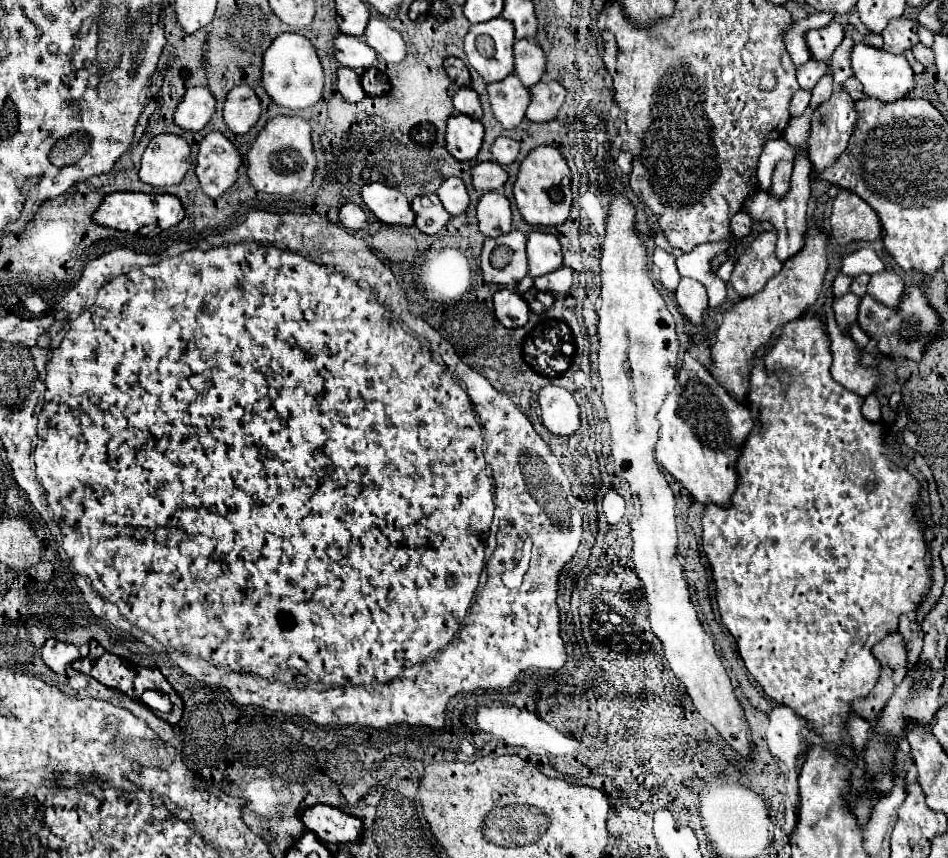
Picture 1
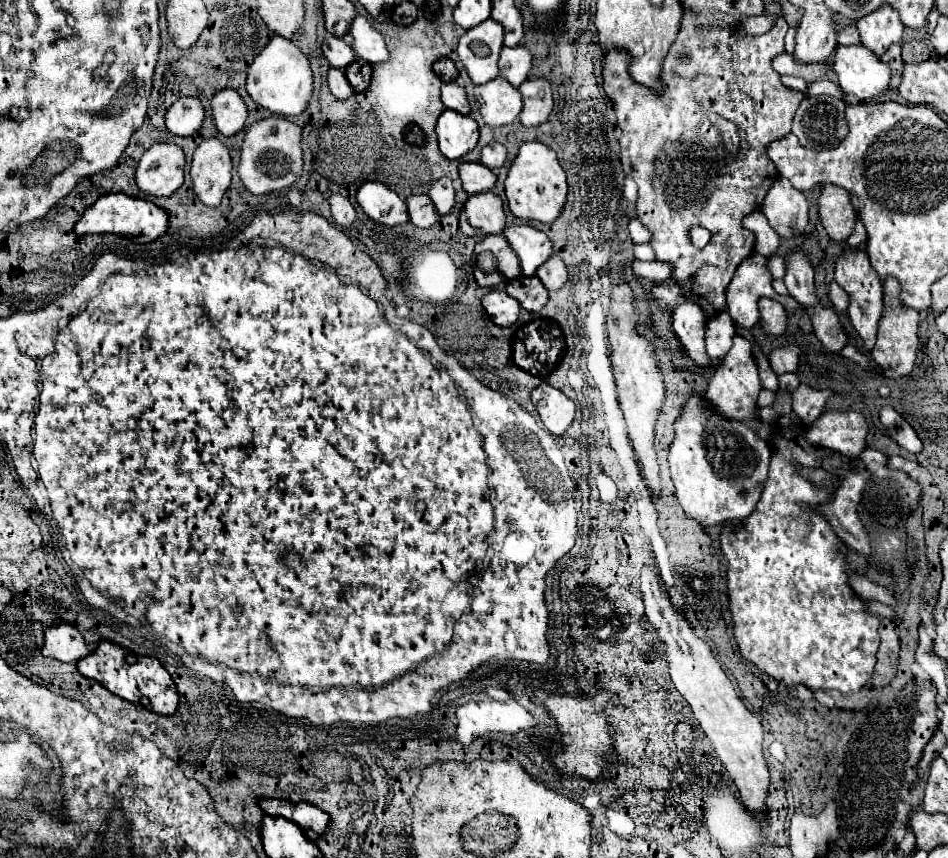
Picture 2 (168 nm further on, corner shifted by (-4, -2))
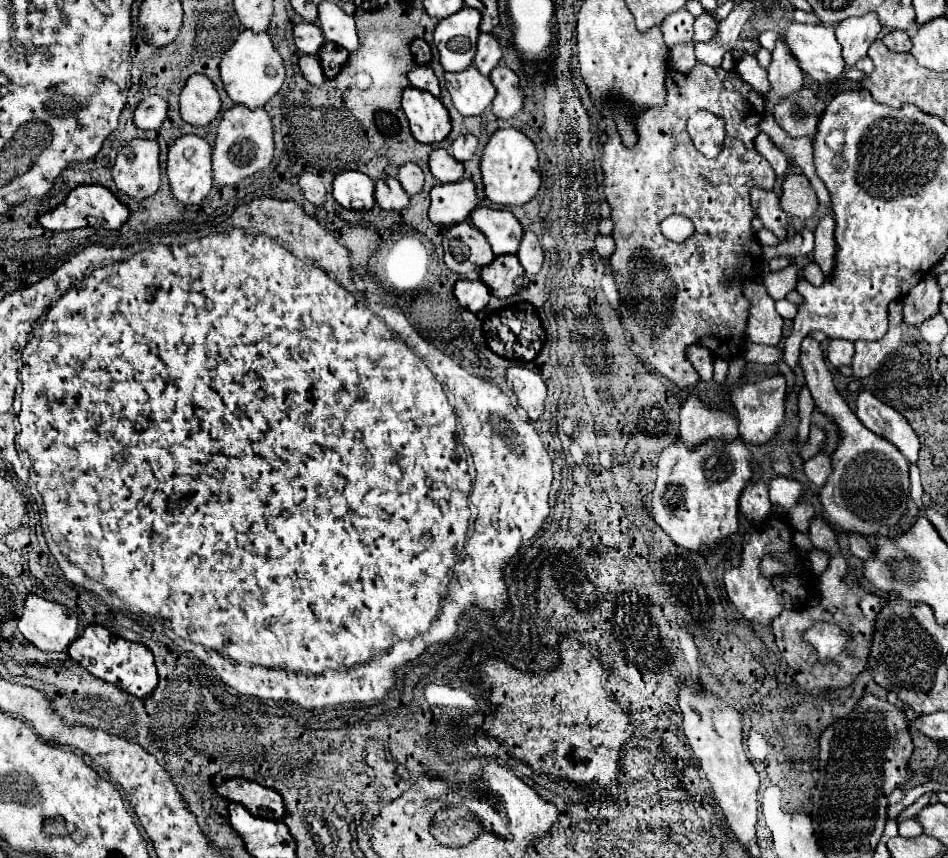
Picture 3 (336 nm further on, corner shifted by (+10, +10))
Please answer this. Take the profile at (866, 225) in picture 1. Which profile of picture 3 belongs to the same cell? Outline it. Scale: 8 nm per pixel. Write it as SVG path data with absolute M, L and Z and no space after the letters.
M804 174L786 176L786 180L782 184L782 194L780 194L780 208L786 214L796 216L800 220L810 218L816 212L818 198Z

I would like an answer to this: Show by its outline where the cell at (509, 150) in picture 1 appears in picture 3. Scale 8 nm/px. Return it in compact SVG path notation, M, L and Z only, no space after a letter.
M464 134L464 136L458 136L458 138L452 142L450 154L452 154L458 162L466 162L466 160L472 158L476 146L478 146L478 138L472 136L472 134Z

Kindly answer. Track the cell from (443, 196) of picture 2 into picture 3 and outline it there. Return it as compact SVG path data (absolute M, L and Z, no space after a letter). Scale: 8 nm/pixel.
M408 162L398 168L398 182L408 194L418 194L422 192L422 186L424 186L424 174L418 164Z

